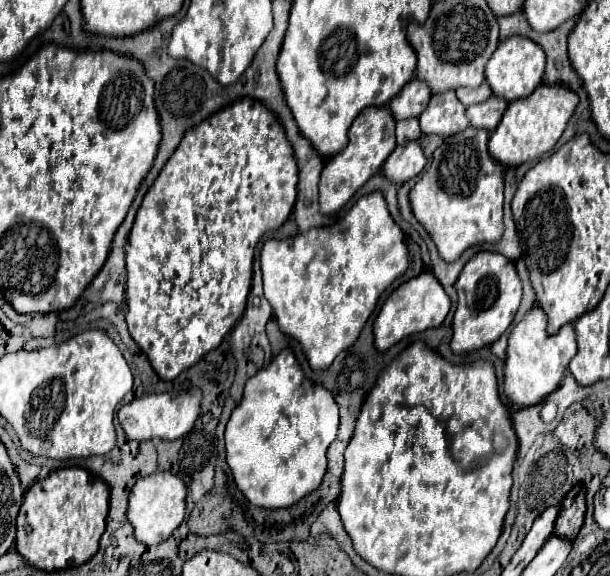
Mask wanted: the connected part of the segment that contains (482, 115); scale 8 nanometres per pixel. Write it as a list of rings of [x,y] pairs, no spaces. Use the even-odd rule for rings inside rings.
[[[493,95],[485,103],[477,103],[477,105],[467,107],[467,117],[471,121],[471,127],[485,129],[491,133],[499,125],[505,109],[507,109],[507,101]]]

